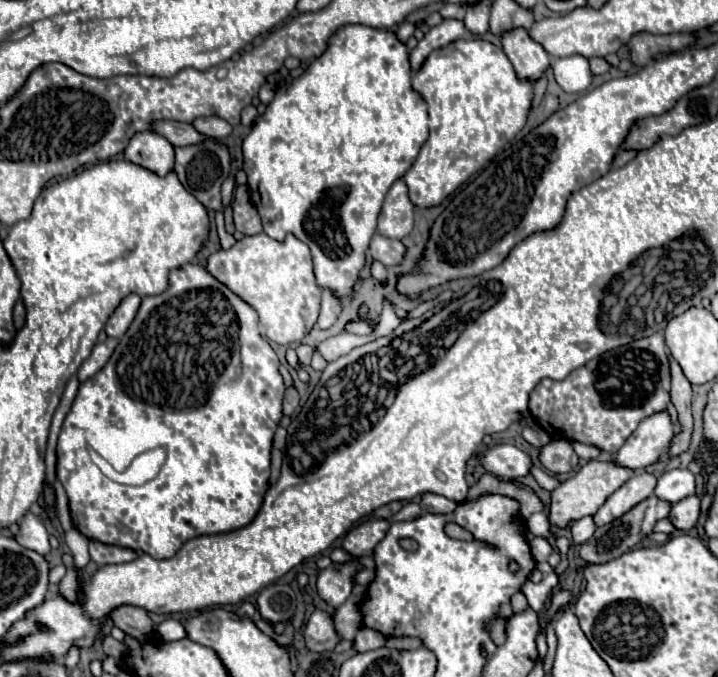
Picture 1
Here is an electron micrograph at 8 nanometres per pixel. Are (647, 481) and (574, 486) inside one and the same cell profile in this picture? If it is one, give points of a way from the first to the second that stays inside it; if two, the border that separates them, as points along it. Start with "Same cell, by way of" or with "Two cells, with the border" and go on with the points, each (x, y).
Two cells, with the border (594, 516), (605, 504), (605, 501), (623, 483), (626, 483), (638, 472)

